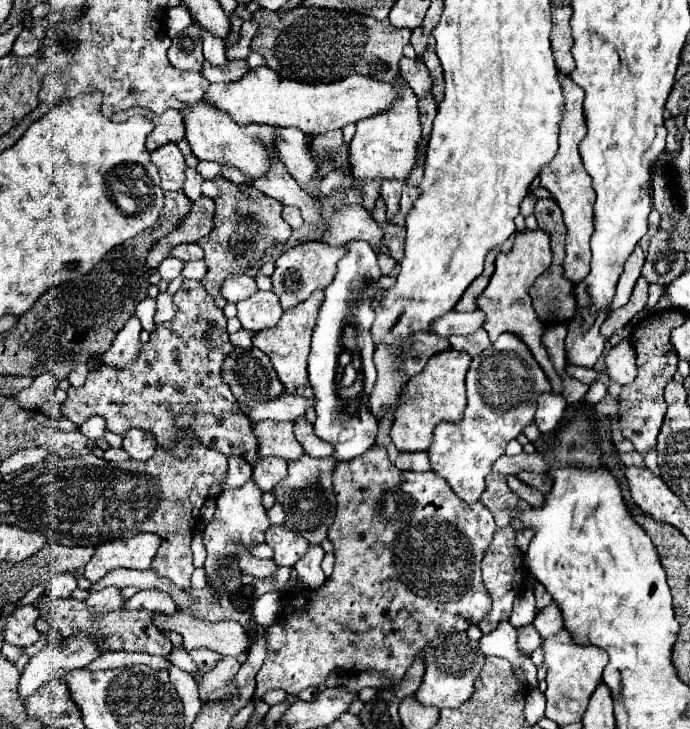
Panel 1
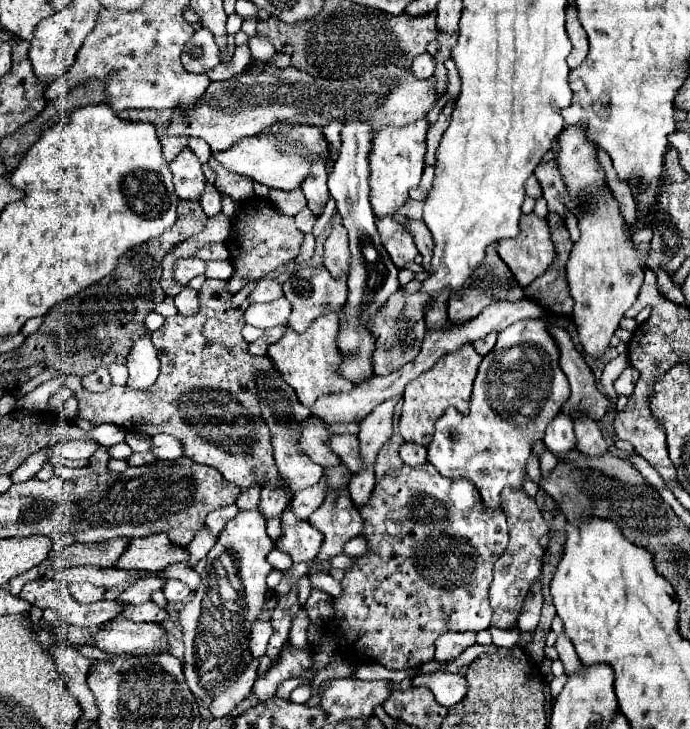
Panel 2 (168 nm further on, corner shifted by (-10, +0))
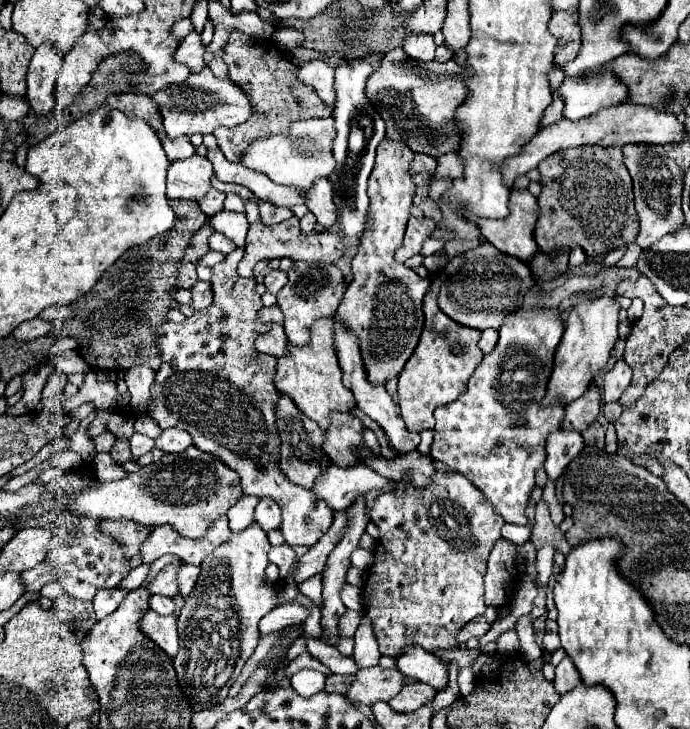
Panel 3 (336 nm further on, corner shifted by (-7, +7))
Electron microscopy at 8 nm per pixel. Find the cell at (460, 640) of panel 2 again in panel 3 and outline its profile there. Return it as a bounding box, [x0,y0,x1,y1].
[455,616,491,646]

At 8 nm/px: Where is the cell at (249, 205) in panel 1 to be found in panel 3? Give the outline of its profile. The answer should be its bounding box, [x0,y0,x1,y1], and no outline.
[237,216,345,278]

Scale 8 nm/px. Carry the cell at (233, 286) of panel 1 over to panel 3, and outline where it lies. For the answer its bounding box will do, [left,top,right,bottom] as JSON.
[263,270,287,294]

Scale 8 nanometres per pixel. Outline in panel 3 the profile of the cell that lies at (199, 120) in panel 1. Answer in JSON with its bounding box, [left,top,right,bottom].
[241,118,335,188]

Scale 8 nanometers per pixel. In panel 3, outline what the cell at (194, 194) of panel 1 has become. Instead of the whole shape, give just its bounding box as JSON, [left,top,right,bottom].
[199,188,225,216]

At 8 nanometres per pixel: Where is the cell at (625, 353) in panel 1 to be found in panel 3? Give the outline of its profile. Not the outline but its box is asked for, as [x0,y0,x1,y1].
[603,360,631,402]

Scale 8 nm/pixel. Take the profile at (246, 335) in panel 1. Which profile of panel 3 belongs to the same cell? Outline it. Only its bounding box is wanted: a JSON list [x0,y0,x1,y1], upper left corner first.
[255,324,287,356]

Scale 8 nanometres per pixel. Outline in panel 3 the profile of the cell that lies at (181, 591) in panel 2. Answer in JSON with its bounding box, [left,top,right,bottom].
[177,564,199,596]

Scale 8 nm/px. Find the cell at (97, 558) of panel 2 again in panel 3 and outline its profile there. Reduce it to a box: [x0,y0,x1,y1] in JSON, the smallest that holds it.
[99,520,151,558]

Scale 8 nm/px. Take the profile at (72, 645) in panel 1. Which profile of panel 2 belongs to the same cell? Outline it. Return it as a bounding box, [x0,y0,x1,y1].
[86,619,170,653]

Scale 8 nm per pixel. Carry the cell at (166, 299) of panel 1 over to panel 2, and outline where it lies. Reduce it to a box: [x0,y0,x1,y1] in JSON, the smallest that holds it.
[174,287,200,315]

